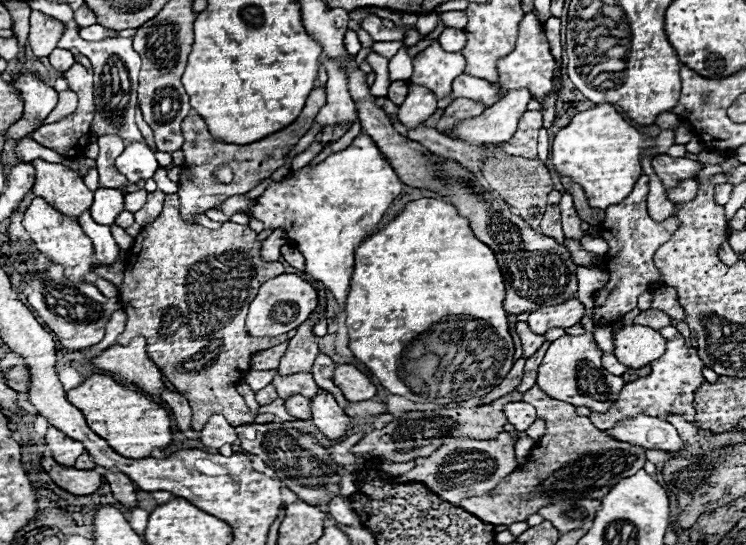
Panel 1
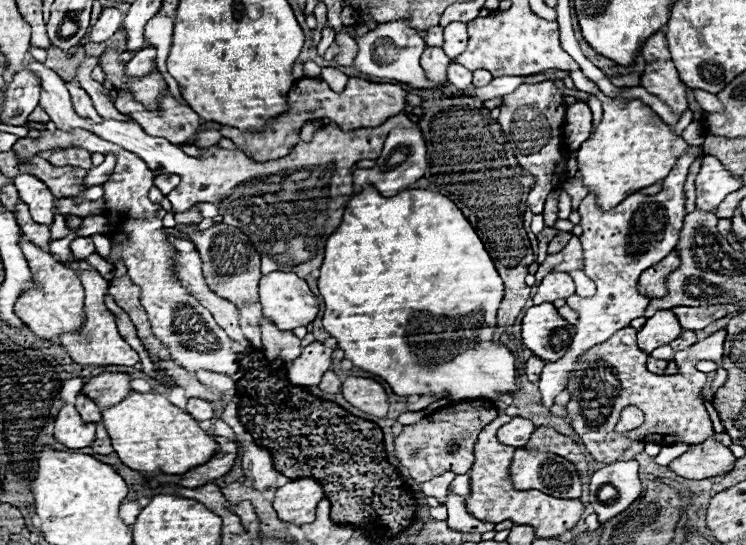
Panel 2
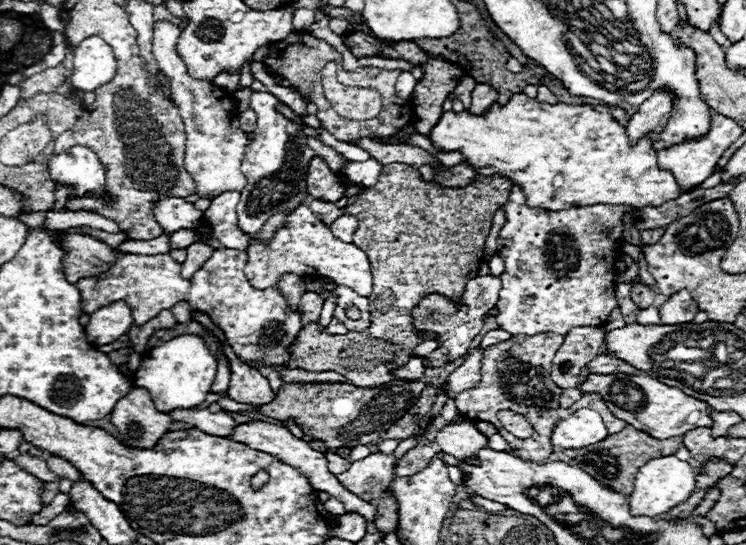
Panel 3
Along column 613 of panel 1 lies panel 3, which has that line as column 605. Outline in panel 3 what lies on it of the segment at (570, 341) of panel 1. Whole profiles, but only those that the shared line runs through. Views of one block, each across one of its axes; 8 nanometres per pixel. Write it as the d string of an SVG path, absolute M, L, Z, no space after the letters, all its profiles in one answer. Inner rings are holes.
M590 374L582 384L582 392L600 394L612 414L634 426L640 432L646 432L654 438L672 438L684 436L692 428L712 426L708 416L708 404L686 396L680 388L666 386L652 376L630 376L630 374Z

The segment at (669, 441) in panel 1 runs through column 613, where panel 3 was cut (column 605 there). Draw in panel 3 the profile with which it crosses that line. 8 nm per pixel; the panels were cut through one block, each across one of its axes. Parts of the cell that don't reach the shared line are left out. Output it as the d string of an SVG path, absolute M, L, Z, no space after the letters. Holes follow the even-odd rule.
M582 408L562 420L552 434L552 444L560 448L584 448L608 436L608 430L598 412Z

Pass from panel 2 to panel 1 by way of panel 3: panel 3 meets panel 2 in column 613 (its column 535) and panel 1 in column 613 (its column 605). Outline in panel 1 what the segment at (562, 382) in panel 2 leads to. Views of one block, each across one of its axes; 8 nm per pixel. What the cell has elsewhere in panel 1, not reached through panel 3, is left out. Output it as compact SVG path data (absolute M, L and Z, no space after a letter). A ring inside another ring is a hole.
M642 174L632 194L626 200L606 208L606 218L602 222L600 236L610 244L610 250L606 254L606 268L610 280L592 296L594 326L610 326L612 322L616 322L618 318L636 308L636 300L642 292L654 290L656 286L664 286L664 276L656 266L652 266L652 256L668 240L670 232L678 230L680 224L678 220L674 220L674 216L664 222L652 220L646 210L646 196L648 196L648 176Z

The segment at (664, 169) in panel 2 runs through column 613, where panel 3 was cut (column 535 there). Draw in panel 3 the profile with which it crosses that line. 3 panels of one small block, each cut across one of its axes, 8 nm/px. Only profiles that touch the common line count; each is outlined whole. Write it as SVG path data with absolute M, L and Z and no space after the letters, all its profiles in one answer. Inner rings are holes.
M526 94L512 96L506 106L494 104L482 116L448 110L430 134L438 150L462 150L478 174L510 178L522 186L528 206L544 210L594 204L646 208L676 200L682 190L672 172L658 168L654 140L644 136L630 146L626 128L612 118L610 106L552 106Z

